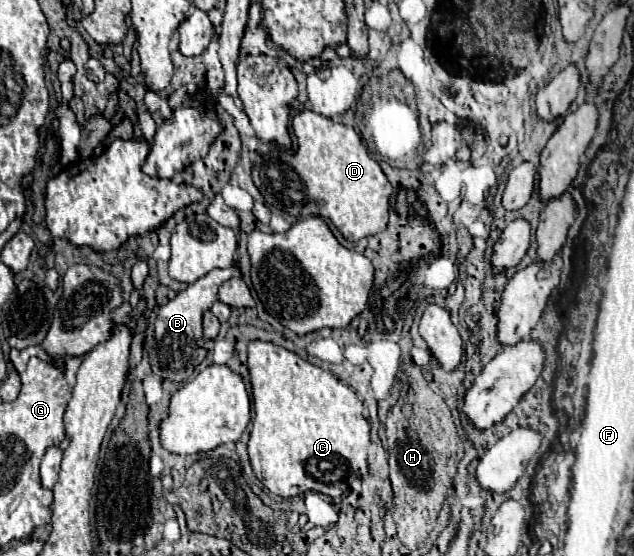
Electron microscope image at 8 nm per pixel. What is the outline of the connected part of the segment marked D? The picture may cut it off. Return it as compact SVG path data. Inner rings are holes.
M311 110L297 112L293 116L291 126L297 138L297 150L287 154L285 158L271 158L271 152L263 154L253 162L251 168L251 180L259 188L269 208L279 210L281 214L293 218L305 218L313 214L331 220L337 226L337 230L343 234L343 238L349 242L357 242L365 236L381 232L387 226L391 184L381 172L381 166L367 154L367 148L363 146L359 134L351 126L333 122L331 118L325 118Z

